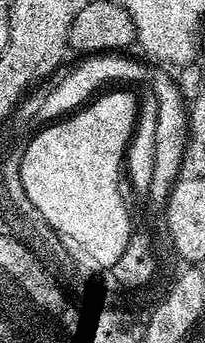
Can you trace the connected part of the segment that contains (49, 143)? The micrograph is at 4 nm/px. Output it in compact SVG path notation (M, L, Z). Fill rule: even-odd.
M103 93L82 109L76 110L70 117L60 118L44 126L44 131L37 132L32 137L31 144L24 146L20 173L30 206L40 220L49 219L54 223L59 236L74 240L76 248L83 250L95 262L96 268L113 266L124 252L133 232L127 203L119 192L123 154L127 151L127 142L131 140L135 128L132 124L132 110L132 101L127 95Z

